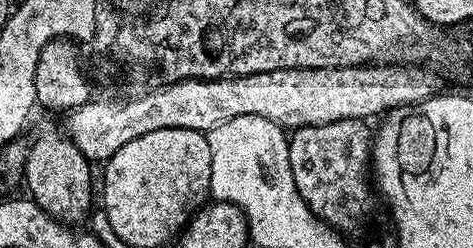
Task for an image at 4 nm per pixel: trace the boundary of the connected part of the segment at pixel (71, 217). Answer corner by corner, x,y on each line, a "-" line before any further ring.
44,127
36,140
26,147
22,180
28,186
27,194
48,214
65,225
80,225
89,218
92,205
93,164
73,145
71,138
52,127

